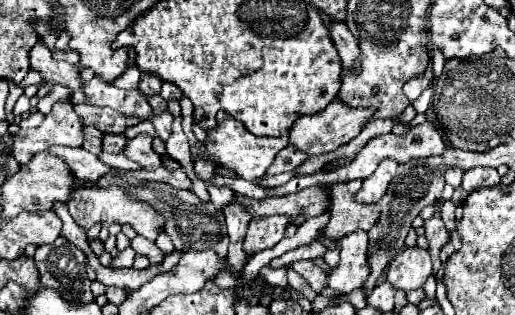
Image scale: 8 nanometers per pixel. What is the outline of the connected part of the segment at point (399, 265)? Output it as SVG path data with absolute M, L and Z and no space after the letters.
M413 247L401 251L387 269L387 281L391 281L397 289L411 291L423 287L431 273L431 257L425 249Z

